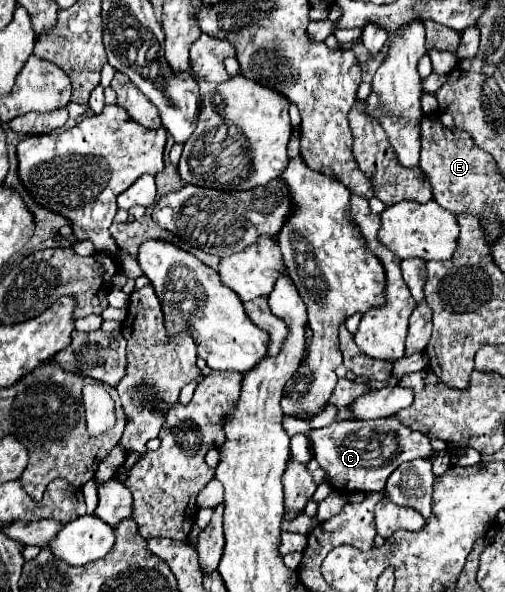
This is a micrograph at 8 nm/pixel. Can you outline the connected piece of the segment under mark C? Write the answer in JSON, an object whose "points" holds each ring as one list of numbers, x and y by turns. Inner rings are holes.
{"points":[[381,417,381,419,371,419,371,421,333,421,327,427,315,429,311,433,311,449,315,461,321,465,321,469,327,475,329,485,345,495,351,493,371,493,371,491,383,491,387,477,401,465,413,459,431,459,435,455,431,447,431,439,425,433,417,433,409,427,405,427,397,417]]}

